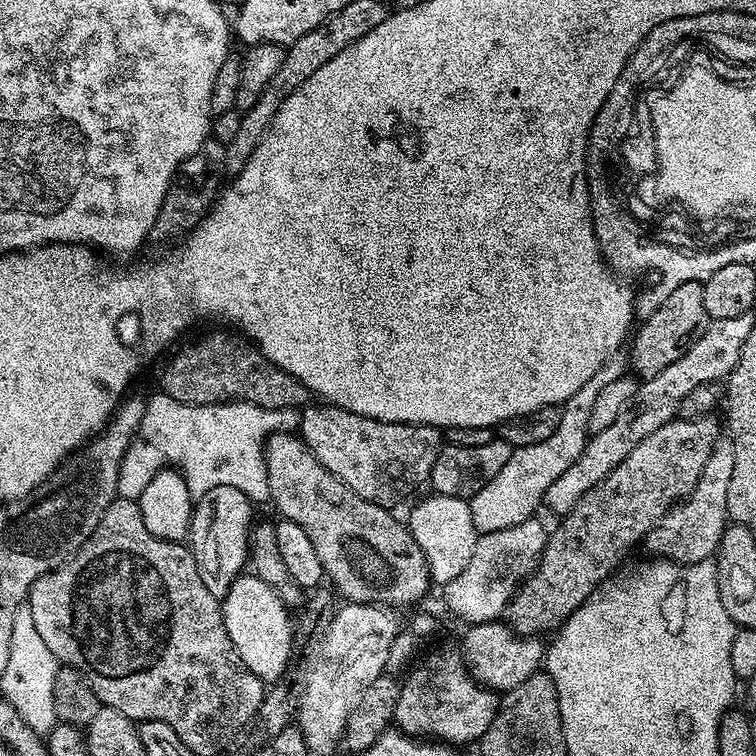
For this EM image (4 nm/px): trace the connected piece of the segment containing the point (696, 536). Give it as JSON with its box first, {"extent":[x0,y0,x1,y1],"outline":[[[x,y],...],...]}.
{"extent":[643,439,734,564],"outline":[[[717,439],[712,453],[702,466],[702,474],[694,490],[683,502],[677,502],[668,509],[659,524],[648,531],[643,547],[648,547],[653,557],[675,560],[678,564],[697,564],[702,560],[712,560],[725,528],[730,521],[726,506],[726,490],[730,490],[730,474],[734,474],[734,450],[731,439]]]}

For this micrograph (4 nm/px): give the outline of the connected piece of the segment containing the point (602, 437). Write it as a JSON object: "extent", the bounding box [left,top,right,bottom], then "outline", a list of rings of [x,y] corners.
{"extent":[544,312,754,518],"outline":[[[747,312],[738,314],[738,318],[711,321],[700,337],[685,350],[684,356],[666,366],[656,377],[645,379],[637,387],[634,399],[622,415],[612,425],[606,426],[606,430],[595,433],[582,450],[581,456],[566,470],[566,474],[550,482],[550,490],[546,490],[544,495],[546,508],[556,518],[562,518],[570,510],[574,510],[574,506],[582,502],[585,494],[594,490],[594,486],[598,486],[598,482],[602,482],[606,474],[613,472],[626,458],[626,454],[630,454],[630,450],[634,450],[634,446],[642,442],[642,438],[654,434],[654,430],[677,419],[682,398],[686,398],[686,394],[690,394],[694,386],[720,382],[727,378],[738,362],[738,354],[742,354],[742,342],[746,342],[746,334],[750,334],[754,326],[753,318],[753,313]]]}

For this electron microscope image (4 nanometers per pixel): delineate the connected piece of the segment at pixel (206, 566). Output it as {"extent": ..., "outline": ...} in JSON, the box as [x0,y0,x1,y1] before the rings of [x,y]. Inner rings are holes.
{"extent":[190,486,254,598],"outline":[[[214,486],[209,492],[204,493],[195,501],[192,510],[192,526],[190,529],[190,547],[196,565],[198,574],[202,574],[202,583],[205,584],[206,590],[214,594],[217,598],[222,598],[230,590],[230,586],[245,571],[246,565],[250,560],[250,541],[254,527],[252,520],[253,501],[242,490],[234,486]]]}

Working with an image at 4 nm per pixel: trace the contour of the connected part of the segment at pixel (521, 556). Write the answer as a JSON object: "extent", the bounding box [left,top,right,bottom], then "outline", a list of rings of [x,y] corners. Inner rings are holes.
{"extent":[443,518,549,626],"outline":[[[540,518],[527,520],[506,530],[479,533],[474,554],[466,570],[462,570],[462,574],[458,574],[458,578],[454,578],[449,584],[443,585],[445,606],[458,619],[465,620],[465,625],[468,626],[485,624],[491,620],[499,621],[505,615],[505,606],[512,602],[521,579],[520,567],[523,566],[524,560],[539,561],[544,547],[548,544],[549,535],[549,529],[544,529]]]}

